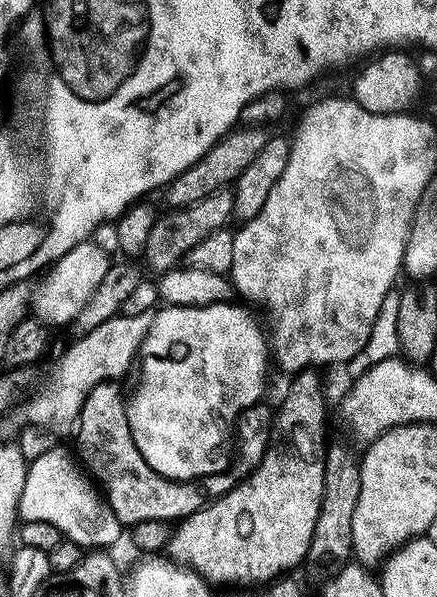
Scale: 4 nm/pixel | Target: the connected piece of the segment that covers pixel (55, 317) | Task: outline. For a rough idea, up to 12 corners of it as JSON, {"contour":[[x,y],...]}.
{"contour":[[89,239],[42,274],[33,313],[52,327],[84,316],[109,264]]}

